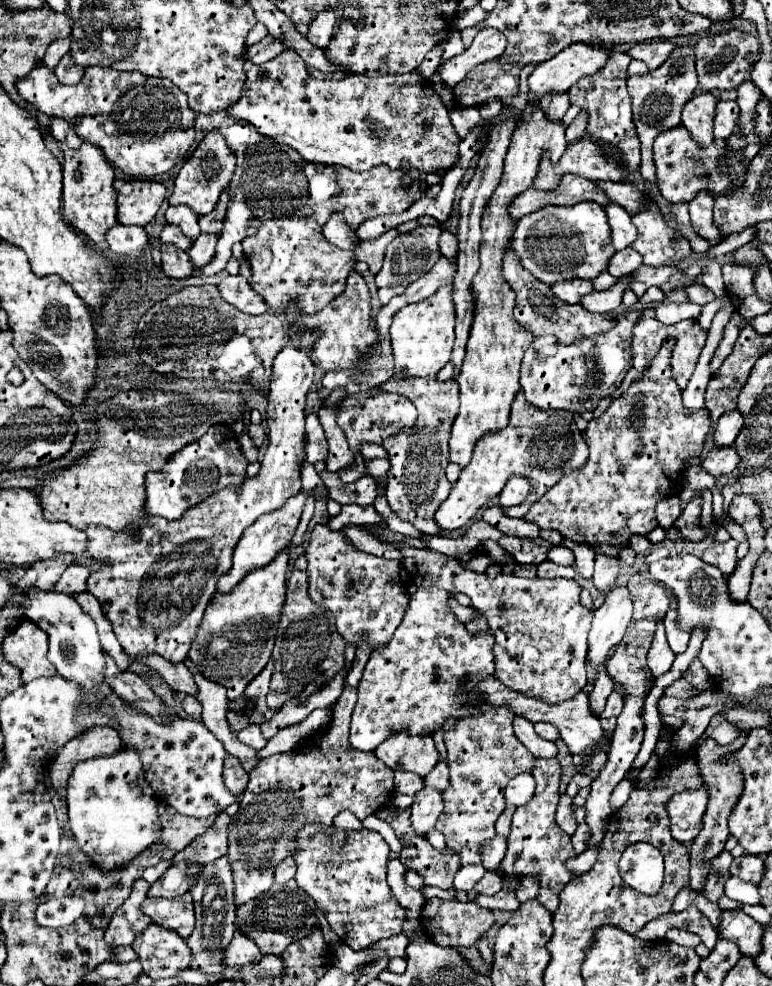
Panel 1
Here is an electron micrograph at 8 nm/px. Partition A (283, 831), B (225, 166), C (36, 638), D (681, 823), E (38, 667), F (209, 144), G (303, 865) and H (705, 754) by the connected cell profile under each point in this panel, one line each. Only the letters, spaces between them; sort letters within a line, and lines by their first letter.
A
B F
C E
D
G
H

